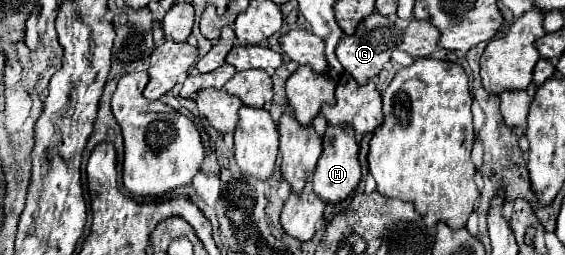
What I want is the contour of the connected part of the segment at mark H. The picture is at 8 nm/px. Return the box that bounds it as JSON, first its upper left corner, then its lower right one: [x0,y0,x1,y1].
[313,125,361,203]

